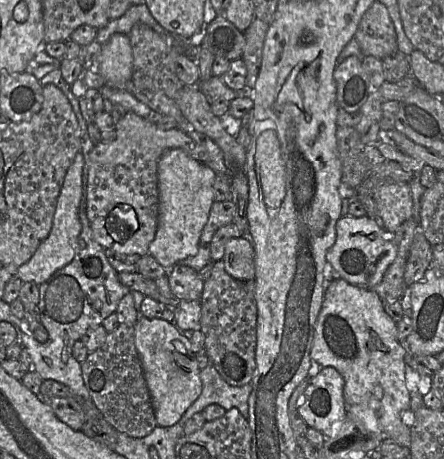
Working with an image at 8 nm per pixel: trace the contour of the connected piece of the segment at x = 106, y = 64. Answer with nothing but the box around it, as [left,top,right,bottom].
[94,33,132,89]

